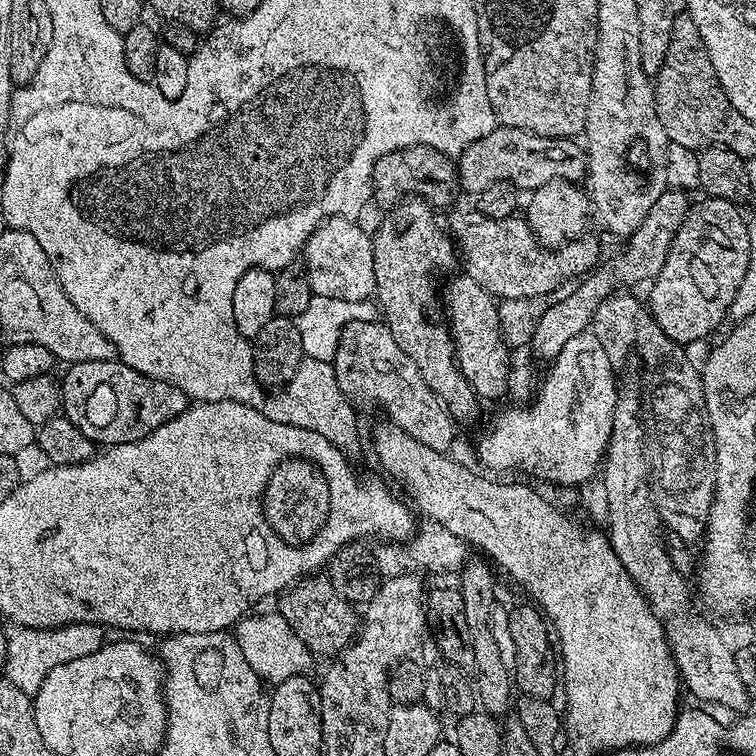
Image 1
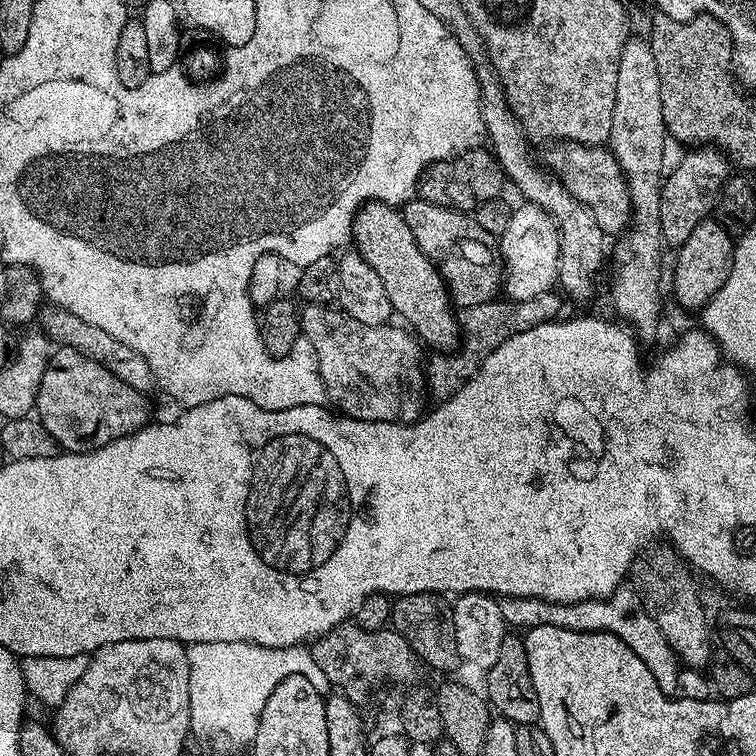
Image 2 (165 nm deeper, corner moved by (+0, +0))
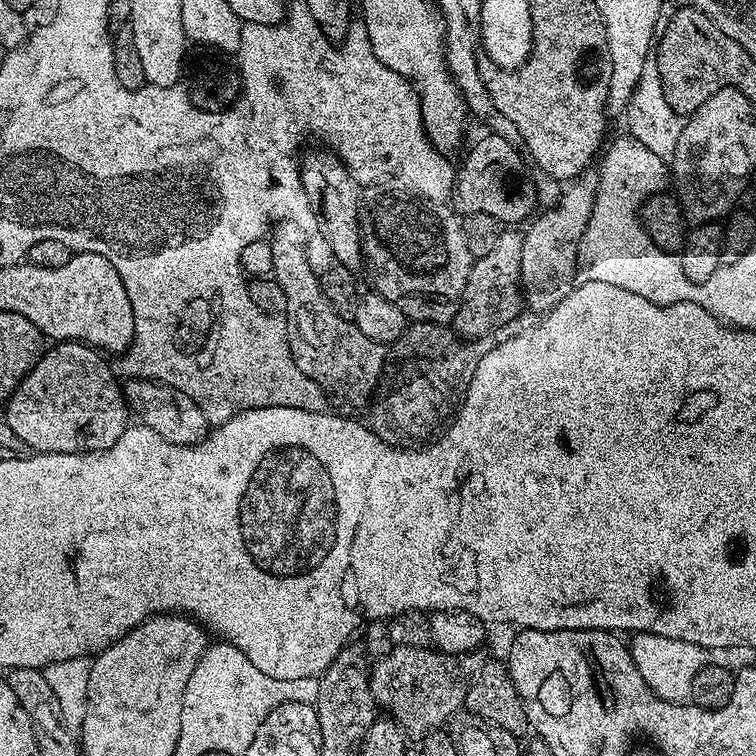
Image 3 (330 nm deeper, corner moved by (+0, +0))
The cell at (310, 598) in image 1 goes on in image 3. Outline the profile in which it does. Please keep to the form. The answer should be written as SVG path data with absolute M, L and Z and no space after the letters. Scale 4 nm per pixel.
M410 646L393 647L389 656L377 659L371 665L368 681L372 696L381 709L384 708L391 719L400 717L412 732L421 733L425 729L435 732L443 729L448 721L464 708L464 699L472 685L472 677L480 671L482 656L479 651L469 652L467 656L448 656L436 651L435 647L411 648Z

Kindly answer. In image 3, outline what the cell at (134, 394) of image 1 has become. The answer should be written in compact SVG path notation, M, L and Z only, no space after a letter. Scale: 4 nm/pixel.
M60 342L45 351L3 405L2 418L28 444L33 453L105 452L130 426L130 409L124 398L121 381L116 381L112 368L97 349L83 342Z

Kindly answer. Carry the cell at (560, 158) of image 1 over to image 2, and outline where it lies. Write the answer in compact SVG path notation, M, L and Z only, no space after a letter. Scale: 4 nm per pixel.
M557 143L548 152L547 167L553 176L564 181L564 185L574 198L585 204L596 215L598 226L606 234L620 234L632 222L632 199L626 178L614 158L614 154L604 146L587 144Z

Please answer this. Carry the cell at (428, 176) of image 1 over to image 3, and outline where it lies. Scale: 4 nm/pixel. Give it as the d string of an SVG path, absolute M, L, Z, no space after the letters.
M487 135L469 150L464 165L459 165L456 183L450 197L451 207L461 217L472 214L492 214L504 226L520 226L516 225L520 223L523 225L538 208L536 185L533 177L531 175L528 177L529 165L521 149L519 147L516 149L517 145L513 141L505 136Z

